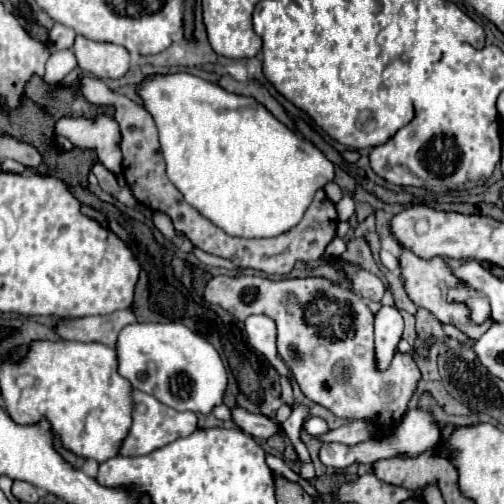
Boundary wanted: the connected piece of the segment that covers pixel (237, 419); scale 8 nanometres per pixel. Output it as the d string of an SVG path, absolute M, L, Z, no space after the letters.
M241 406L231 408L231 422L237 428L241 428L243 432L247 432L259 440L267 440L269 436L273 436L279 430L277 422L273 422L271 418L267 418L263 414L251 414Z

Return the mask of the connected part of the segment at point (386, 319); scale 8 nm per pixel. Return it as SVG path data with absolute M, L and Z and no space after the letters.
M381 306L375 314L375 352L377 366L385 370L393 358L397 342L401 340L403 318L395 306Z

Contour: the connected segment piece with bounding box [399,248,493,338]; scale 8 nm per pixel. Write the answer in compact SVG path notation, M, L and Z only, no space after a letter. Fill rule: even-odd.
M403 248L403 250L401 250L401 258L399 258L399 266L401 266L401 278L403 278L403 284L405 284L407 296L409 296L417 306L427 308L439 322L457 326L457 328L463 330L469 338L479 338L479 336L485 334L485 332L489 330L489 326L493 324L493 320L487 320L485 324L475 326L475 324L469 320L469 310L467 310L463 304L449 304L449 302L447 302L447 290L449 290L451 286L455 286L459 280L453 276L453 272L447 268L447 264L445 264L439 256L433 256L433 258L425 260L425 258L419 258L417 254L413 254L411 250Z

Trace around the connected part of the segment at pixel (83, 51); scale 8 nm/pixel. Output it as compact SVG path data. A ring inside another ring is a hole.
M77 36L73 44L79 68L95 78L121 78L129 70L129 52L123 46L93 42L85 36Z

